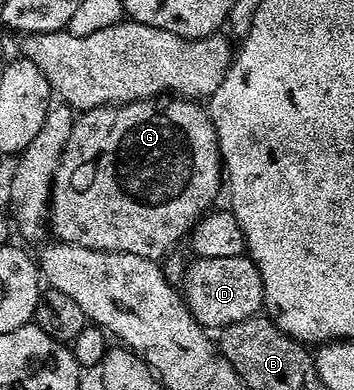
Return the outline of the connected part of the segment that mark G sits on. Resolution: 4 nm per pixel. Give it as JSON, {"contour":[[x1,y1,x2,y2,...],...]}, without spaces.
{"contour":[[160,95,146,97,144,101,124,101,122,105,102,105,96,109,82,110,76,116,73,131,69,131,69,143,65,143,63,158,55,172,55,181,51,185,51,207,49,210,49,229,60,241,68,245,80,245,97,251,117,251,129,255,141,255,150,261,162,262,163,256,188,236,189,230,200,217,204,216,216,204,215,196,221,193,225,181,223,162,219,156,219,140,215,134,215,125,211,122,211,114,203,109,198,100,178,95]]}

